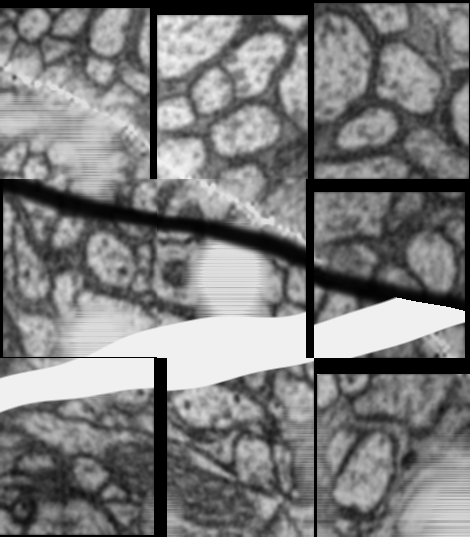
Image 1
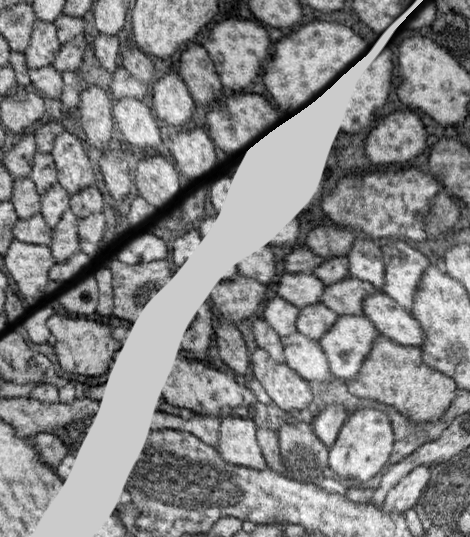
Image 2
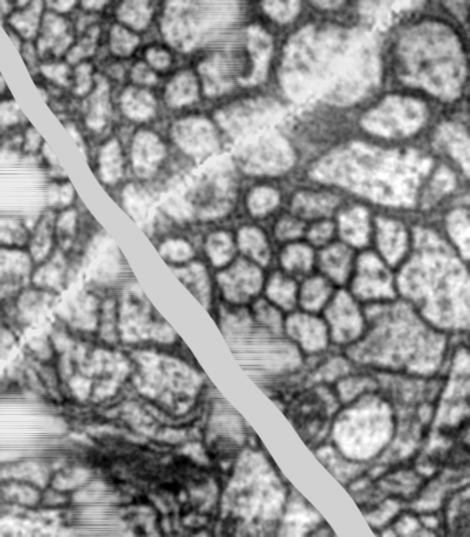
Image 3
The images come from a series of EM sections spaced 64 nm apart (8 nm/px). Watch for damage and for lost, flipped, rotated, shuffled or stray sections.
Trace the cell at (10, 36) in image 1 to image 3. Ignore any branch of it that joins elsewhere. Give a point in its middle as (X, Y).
(26, 22)

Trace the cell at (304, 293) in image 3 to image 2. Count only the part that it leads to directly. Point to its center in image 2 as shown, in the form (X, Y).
(316, 319)

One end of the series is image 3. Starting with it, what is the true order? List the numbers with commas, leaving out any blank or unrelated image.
3, 1, 2

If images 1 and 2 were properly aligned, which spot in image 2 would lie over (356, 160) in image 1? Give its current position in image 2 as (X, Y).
(386, 170)

